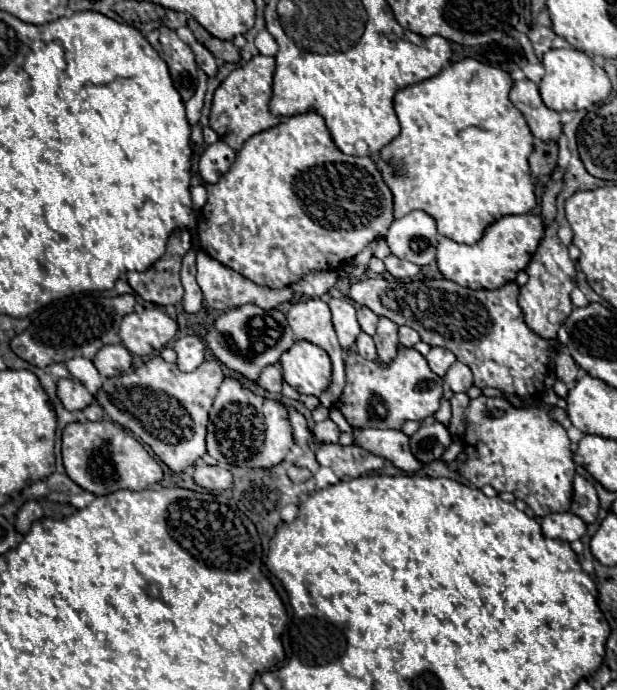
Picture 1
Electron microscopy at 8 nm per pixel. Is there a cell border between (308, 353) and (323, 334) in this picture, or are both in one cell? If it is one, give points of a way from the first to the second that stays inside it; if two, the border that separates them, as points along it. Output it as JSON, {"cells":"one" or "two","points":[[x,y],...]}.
{"cells":"two","points":[[296,340],[311,342],[319,346],[328,353],[332,361],[332,383],[325,391],[325,394],[322,394],[319,398]]}

